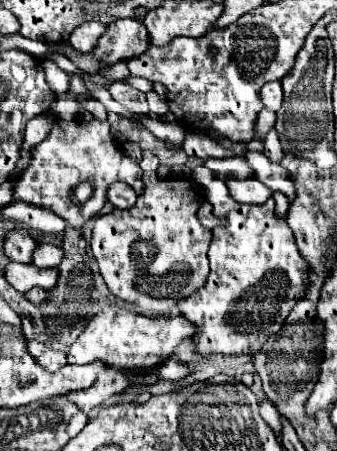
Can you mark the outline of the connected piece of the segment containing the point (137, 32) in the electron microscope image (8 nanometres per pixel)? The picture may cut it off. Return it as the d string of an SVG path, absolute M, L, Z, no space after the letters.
M124 18L124 20L112 22L106 28L106 32L100 36L98 44L90 52L83 54L70 44L61 47L61 51L80 70L92 74L92 72L98 72L100 62L114 64L114 62L120 62L120 60L130 60L134 56L140 56L146 50L146 46L150 46L150 38L148 38L144 22Z

